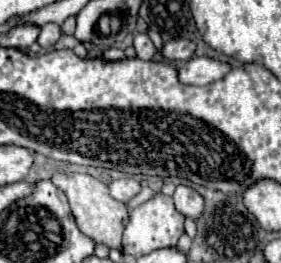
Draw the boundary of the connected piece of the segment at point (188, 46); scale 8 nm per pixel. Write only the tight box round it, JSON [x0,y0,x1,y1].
[162,39,196,61]

